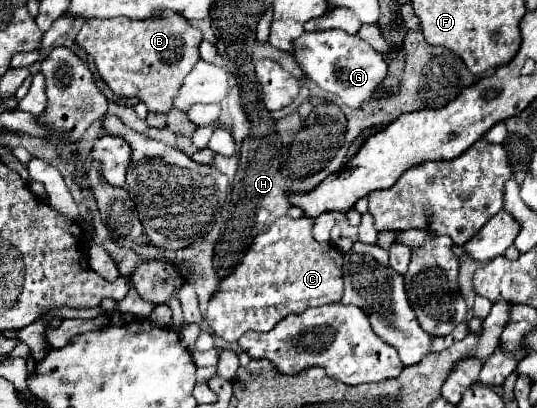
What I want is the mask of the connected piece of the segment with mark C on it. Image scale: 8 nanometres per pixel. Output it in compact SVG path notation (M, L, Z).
M283 215L253 239L241 265L221 281L209 301L205 319L217 337L231 343L247 331L269 331L291 313L341 301L343 253L335 243L317 243L311 229L311 219Z

